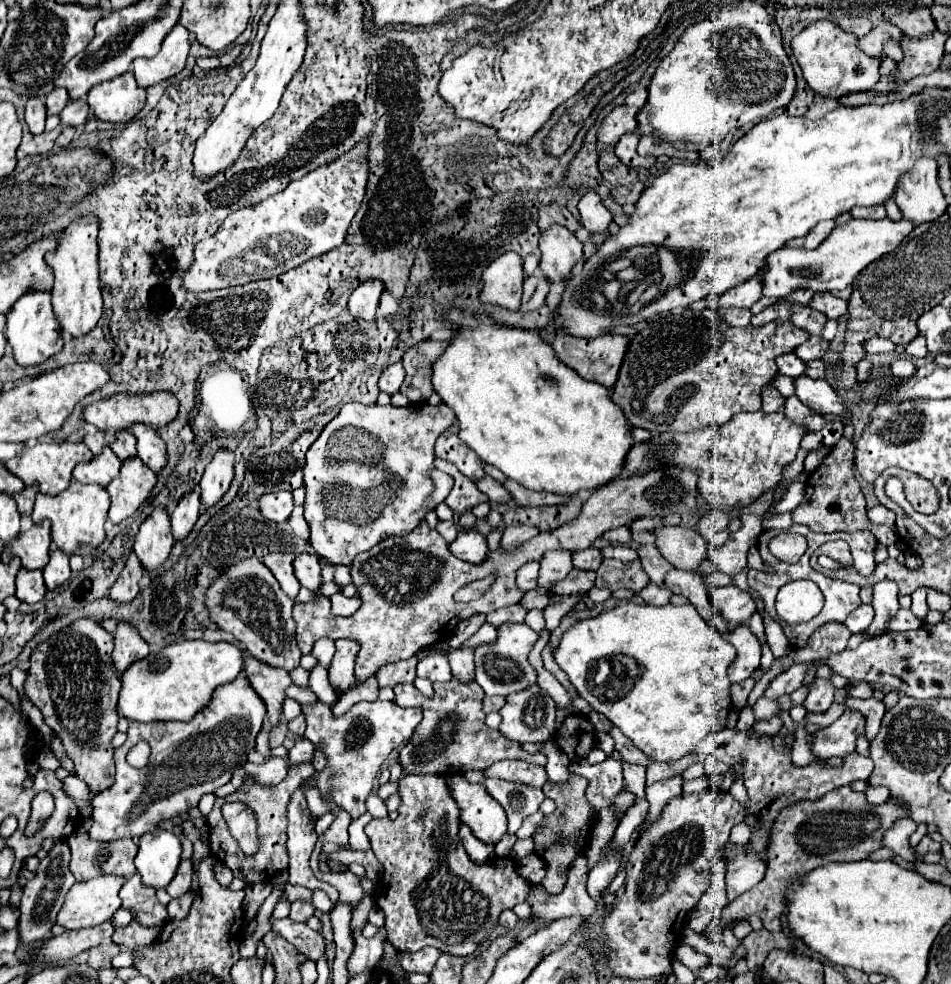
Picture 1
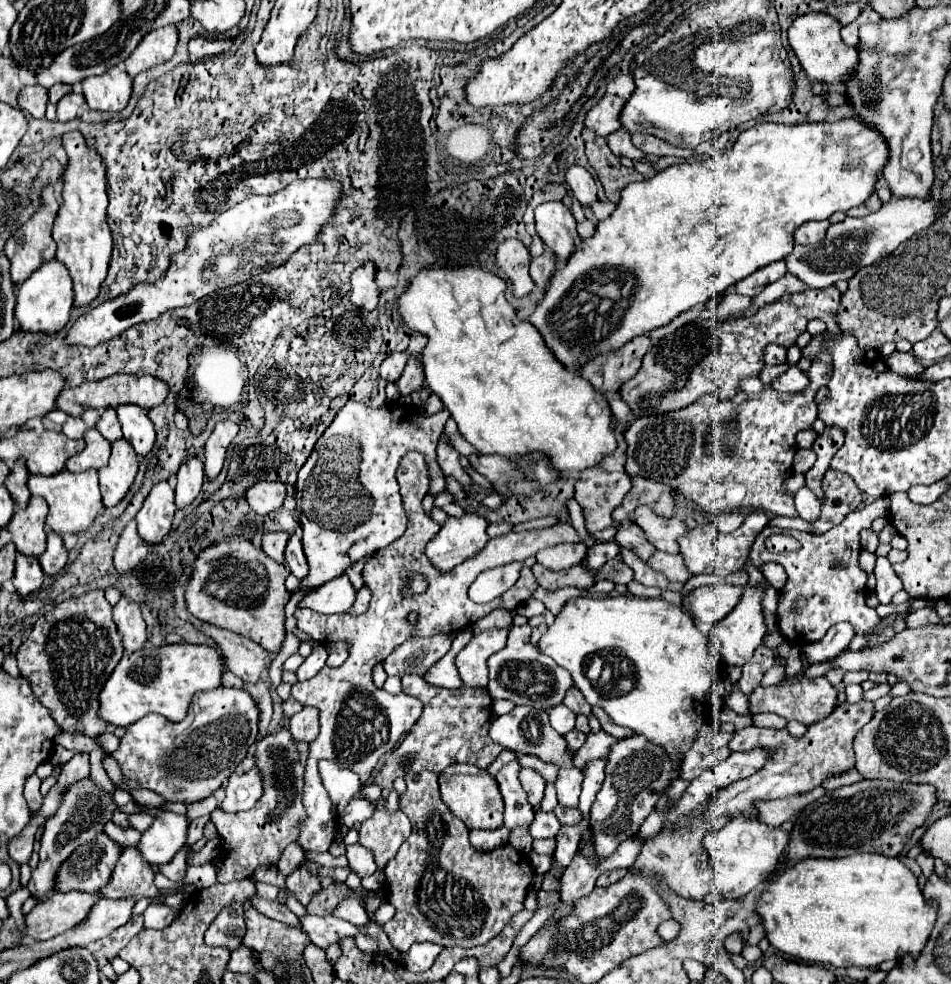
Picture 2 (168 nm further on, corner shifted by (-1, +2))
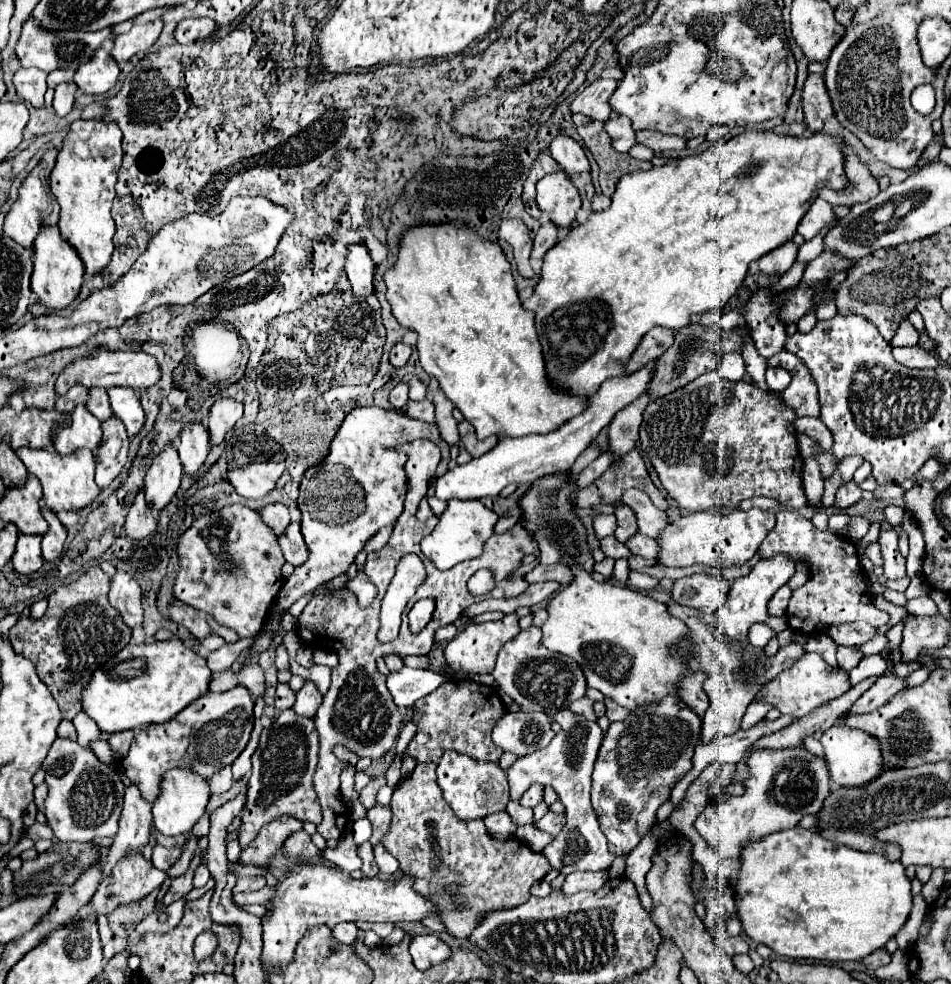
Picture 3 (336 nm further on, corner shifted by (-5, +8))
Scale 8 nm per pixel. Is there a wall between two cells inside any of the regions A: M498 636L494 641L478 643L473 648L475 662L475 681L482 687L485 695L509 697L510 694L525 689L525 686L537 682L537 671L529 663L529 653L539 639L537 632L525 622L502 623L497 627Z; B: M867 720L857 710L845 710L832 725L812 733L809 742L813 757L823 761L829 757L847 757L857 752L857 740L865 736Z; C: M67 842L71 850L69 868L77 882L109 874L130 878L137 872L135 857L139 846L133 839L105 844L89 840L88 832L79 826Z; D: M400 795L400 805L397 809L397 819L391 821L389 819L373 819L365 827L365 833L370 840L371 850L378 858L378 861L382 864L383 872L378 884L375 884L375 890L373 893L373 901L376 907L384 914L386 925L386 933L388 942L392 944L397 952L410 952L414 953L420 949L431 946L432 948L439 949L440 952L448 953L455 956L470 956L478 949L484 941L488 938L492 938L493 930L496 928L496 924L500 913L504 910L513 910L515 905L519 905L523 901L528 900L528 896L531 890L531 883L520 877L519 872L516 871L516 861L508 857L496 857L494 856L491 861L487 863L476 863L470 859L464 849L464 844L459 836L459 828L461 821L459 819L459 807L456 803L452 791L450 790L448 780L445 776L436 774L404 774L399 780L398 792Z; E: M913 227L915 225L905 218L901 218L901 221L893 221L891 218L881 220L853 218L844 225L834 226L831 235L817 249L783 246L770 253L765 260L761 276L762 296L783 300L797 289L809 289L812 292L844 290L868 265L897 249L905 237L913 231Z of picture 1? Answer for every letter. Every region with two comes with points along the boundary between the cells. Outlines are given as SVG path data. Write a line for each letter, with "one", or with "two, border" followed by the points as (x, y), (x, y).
A: one
B: one
C: one
D: one
E: one

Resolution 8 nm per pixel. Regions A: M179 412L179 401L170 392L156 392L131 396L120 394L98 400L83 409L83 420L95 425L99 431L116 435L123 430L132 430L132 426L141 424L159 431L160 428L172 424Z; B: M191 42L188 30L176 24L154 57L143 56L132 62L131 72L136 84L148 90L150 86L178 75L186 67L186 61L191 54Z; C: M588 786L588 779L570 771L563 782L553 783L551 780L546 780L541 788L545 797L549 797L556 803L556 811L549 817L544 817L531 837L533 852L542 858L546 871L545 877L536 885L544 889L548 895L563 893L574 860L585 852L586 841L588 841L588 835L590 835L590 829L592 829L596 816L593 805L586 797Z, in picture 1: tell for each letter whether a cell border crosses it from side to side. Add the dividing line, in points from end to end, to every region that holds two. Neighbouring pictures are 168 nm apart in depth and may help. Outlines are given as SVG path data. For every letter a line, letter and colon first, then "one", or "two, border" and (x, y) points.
A: one
B: one
C: one

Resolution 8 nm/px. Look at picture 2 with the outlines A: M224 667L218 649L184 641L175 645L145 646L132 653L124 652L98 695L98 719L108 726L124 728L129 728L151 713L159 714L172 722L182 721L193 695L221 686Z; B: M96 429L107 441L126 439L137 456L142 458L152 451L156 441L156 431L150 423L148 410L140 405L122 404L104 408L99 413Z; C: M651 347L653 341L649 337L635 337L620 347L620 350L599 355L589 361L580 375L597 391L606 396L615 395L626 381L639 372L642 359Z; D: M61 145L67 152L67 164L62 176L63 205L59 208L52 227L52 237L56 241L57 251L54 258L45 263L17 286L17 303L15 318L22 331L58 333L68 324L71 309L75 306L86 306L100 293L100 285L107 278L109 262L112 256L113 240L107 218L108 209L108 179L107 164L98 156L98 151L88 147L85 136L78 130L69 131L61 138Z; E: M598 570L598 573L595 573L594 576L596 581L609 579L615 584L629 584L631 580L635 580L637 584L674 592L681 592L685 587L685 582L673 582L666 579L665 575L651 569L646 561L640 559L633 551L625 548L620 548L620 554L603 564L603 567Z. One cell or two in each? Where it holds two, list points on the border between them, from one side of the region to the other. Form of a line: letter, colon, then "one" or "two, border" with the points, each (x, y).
A: one
B: two, border (116, 407), (114, 411), (122, 438)
C: one
D: two, border (55, 256), (70, 274), (74, 306)
E: two, border (620, 554), (619, 556), (632, 571), (633, 579)

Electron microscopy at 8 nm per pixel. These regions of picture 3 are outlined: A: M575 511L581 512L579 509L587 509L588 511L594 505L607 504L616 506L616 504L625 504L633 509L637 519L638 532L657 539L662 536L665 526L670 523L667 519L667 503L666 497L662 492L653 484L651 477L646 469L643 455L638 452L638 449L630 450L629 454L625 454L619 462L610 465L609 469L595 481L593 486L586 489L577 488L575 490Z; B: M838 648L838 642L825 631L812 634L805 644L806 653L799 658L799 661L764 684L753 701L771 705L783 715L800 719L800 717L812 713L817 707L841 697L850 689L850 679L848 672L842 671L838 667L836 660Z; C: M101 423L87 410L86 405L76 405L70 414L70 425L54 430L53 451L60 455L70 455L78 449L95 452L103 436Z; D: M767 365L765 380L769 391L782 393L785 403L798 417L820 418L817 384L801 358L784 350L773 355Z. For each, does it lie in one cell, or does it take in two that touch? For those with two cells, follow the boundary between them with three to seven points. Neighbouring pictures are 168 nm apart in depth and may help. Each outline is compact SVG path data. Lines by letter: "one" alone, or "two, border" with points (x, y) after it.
A: two, border (621, 502), (620, 497), (629, 488), (640, 488), (665, 512)
B: two, border (806, 652), (817, 652), (829, 664), (838, 668)
C: one
D: two, border (768, 367), (783, 366), (792, 375), (788, 386), (781, 392)

